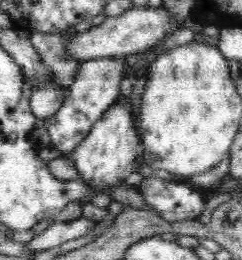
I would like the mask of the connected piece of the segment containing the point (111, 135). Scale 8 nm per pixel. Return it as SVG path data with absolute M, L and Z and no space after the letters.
M117 99L115 103L105 111L100 120L93 126L89 136L78 145L77 150L73 154L63 155L56 152L52 146L42 148L38 156L44 163L53 161L54 159L72 159L74 168L78 171L79 177L92 190L97 191L93 197L89 199L89 203L98 208L108 209L111 202L107 194L107 187L118 187L123 183L124 179L128 179L135 171L136 155L143 155L143 147L140 143L138 133L136 133L136 125L132 121L132 111L128 101L119 104L121 99Z

